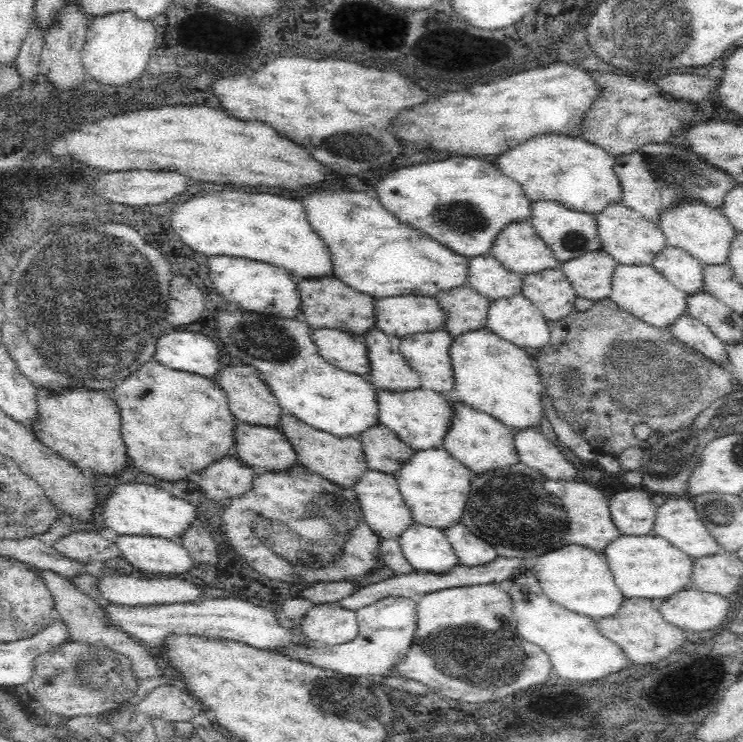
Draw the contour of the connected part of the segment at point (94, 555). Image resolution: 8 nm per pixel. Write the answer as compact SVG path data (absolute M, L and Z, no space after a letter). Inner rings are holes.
M75 529L67 536L56 540L53 547L64 556L84 564L103 563L121 557L121 550L115 542L106 540L95 532L78 532Z

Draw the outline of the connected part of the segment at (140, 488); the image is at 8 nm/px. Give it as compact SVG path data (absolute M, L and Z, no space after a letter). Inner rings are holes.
M128 482L128 484L120 484L108 494L104 502L102 518L104 518L104 524L112 528L119 536L140 534L176 540L178 534L182 534L188 526L198 523L197 511L192 506L194 502L191 502L190 498L164 492L150 484Z

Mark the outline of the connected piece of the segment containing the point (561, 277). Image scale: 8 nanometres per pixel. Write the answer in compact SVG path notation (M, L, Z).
M560 268L524 274L520 279L521 295L538 307L547 321L564 318L566 314L575 310L578 297Z

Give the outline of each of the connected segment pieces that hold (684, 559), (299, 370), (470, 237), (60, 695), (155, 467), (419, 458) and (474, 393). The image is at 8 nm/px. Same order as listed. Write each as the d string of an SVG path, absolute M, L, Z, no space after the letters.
M656 534L620 535L606 544L602 554L625 598L645 598L657 603L680 592L682 588L690 587L694 559Z
M268 318L268 324L278 324L286 332L298 332L302 338L298 356L294 356L292 364L274 366L270 362L248 360L248 365L254 367L259 378L268 385L270 393L276 397L280 408L313 426L338 438L354 437L368 430L370 426L378 425L378 403L376 403L375 386L366 377L345 372L332 366L322 358L311 337L312 328L301 318Z
M456 156L400 168L378 180L376 194L380 204L390 214L396 214L398 222L428 234L466 259L489 255L494 238L504 227L531 218L532 201L526 198L522 187L496 170L490 162L478 158Z
M67 641L58 648L50 648L42 654L38 654L32 660L32 676L30 680L37 690L37 697L49 713L59 715L65 720L78 716L97 716L108 710L119 710L126 706L130 698L134 698L138 690L138 679L133 673L131 660L121 652L110 650L100 644L88 644L82 642Z
M154 360L146 362L142 370L138 370L138 374L134 372L132 376L110 390L118 405L121 435L128 448L129 462L134 462L130 464L132 468L140 468L156 478L176 482L200 472L214 460L235 455L233 432L236 420L230 412L226 392L213 379L172 370Z
M443 446L414 451L402 464L396 477L398 490L414 522L442 530L462 522L464 504L470 496L470 469L446 452Z
M487 329L470 330L453 338L448 354L454 378L454 388L448 392L451 399L461 400L476 410L490 414L513 430L526 426L540 427L539 422L545 415L541 403L544 385L534 357L523 347Z

